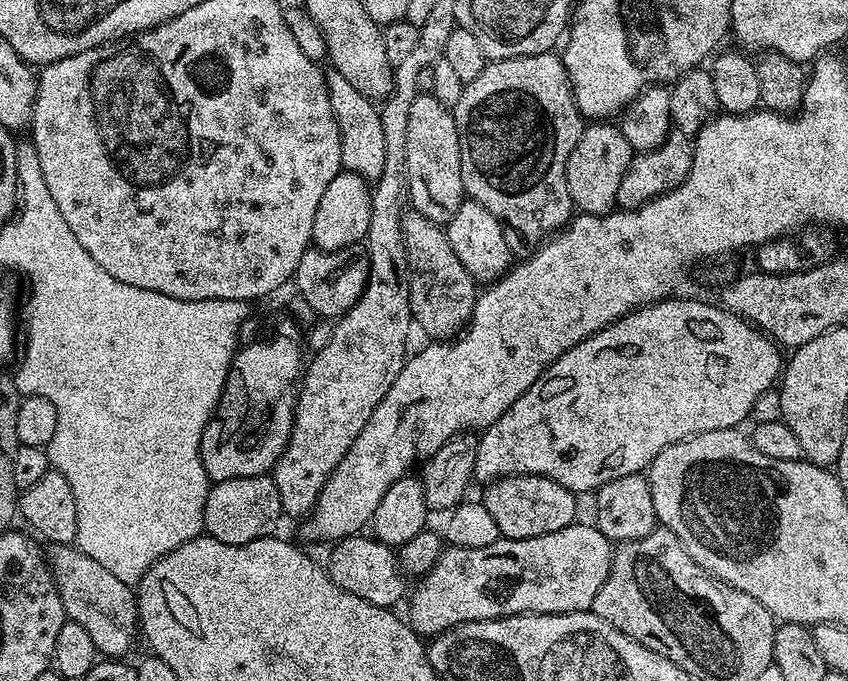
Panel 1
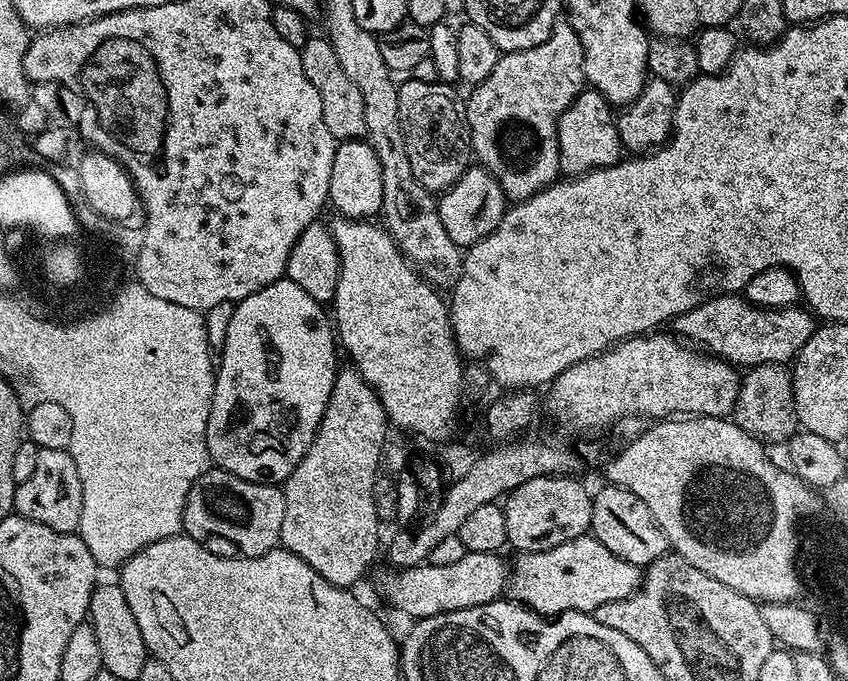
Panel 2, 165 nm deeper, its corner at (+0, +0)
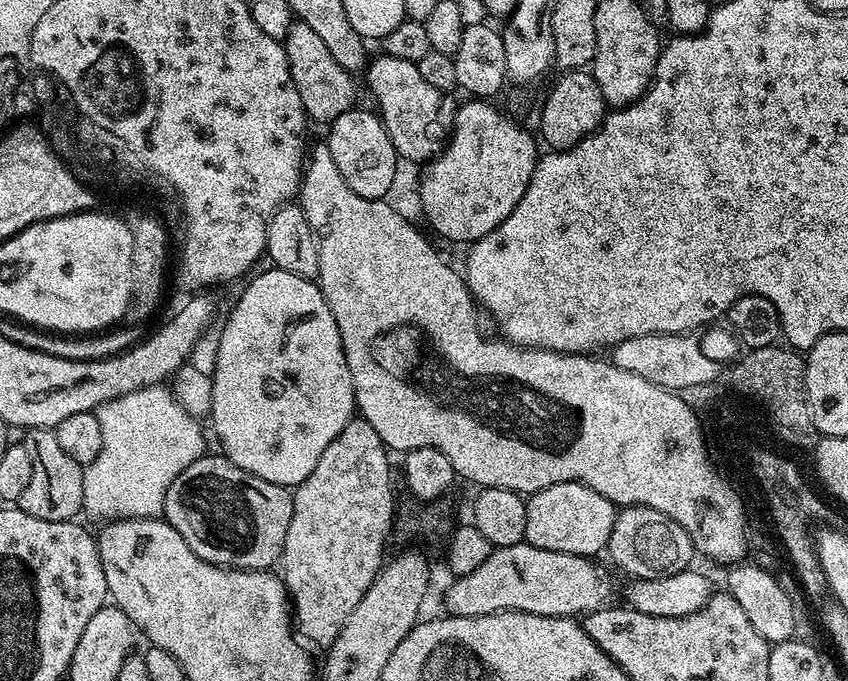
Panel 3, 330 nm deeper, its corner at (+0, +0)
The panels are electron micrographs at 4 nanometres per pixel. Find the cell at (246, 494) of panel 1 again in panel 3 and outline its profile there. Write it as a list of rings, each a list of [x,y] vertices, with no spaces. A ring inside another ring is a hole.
[[[223,454],[215,455],[199,456],[170,482],[163,519],[206,562],[226,568],[271,569],[284,553],[286,530],[290,530],[292,492],[234,466]]]

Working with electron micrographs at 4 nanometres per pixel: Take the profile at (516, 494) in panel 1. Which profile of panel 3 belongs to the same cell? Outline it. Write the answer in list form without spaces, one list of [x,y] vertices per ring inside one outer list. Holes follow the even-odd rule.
[[[579,480],[551,484],[546,490],[527,497],[524,539],[530,546],[538,546],[538,550],[558,550],[562,554],[596,558],[608,547],[617,511],[617,505]]]

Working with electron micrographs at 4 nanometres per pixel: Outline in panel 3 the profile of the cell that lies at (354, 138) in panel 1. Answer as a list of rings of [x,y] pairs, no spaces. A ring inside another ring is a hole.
[[[299,22],[293,23],[290,34],[282,41],[286,50],[286,58],[290,66],[290,74],[294,78],[294,86],[298,86],[298,94],[302,98],[304,113],[309,121],[316,120],[323,126],[331,125],[346,110],[350,110],[357,103],[356,84],[353,73],[342,66],[338,66],[334,54],[318,38],[318,33],[310,30],[310,26]]]

